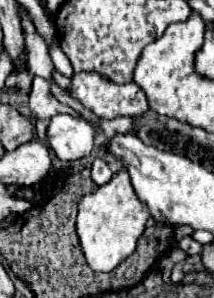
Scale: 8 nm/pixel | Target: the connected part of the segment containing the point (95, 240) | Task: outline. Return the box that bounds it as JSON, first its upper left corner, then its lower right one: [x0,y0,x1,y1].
[77,169,151,273]

